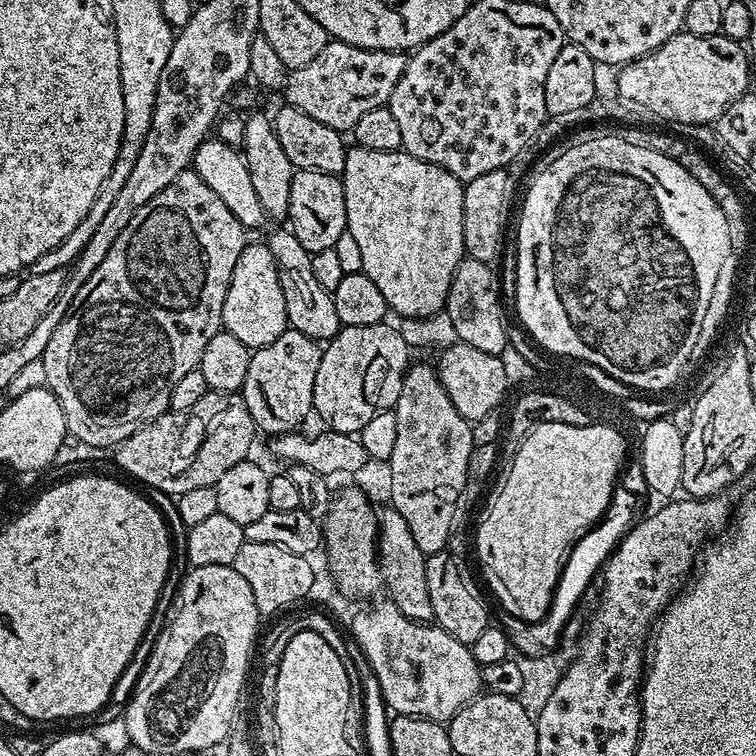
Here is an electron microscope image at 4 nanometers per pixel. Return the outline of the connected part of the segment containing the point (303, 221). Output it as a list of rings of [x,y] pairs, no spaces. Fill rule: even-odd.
[[[317,168],[293,171],[287,223],[307,252],[314,253],[335,248],[338,238],[342,238],[348,226],[343,179],[330,172],[319,172]]]

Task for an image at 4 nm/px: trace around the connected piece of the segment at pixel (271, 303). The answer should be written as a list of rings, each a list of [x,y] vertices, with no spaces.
[[[245,243],[242,254],[238,254],[238,266],[234,266],[234,274],[226,290],[222,318],[223,331],[234,334],[234,338],[238,338],[238,342],[242,342],[250,350],[270,346],[270,342],[274,342],[278,334],[289,328],[286,298],[282,298],[282,282],[278,282],[276,259],[267,243]]]

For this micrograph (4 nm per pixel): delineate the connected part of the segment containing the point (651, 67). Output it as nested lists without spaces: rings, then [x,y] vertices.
[[[683,30],[662,42],[660,48],[650,54],[638,58],[634,62],[623,65],[619,69],[620,77],[616,80],[615,91],[622,100],[638,102],[648,112],[649,117],[657,116],[660,120],[669,120],[672,124],[683,126],[686,124],[711,125],[738,97],[745,95],[748,88],[748,54],[745,45],[739,40],[731,40],[723,34],[719,36],[699,36]]]

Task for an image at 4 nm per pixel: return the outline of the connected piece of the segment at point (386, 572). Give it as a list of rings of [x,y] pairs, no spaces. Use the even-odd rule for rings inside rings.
[[[391,506],[381,507],[378,512],[378,559],[387,599],[396,603],[408,620],[431,621],[434,606],[430,606],[430,590],[426,586],[426,554],[418,550],[418,542],[414,542],[414,534],[410,534],[406,518]]]

